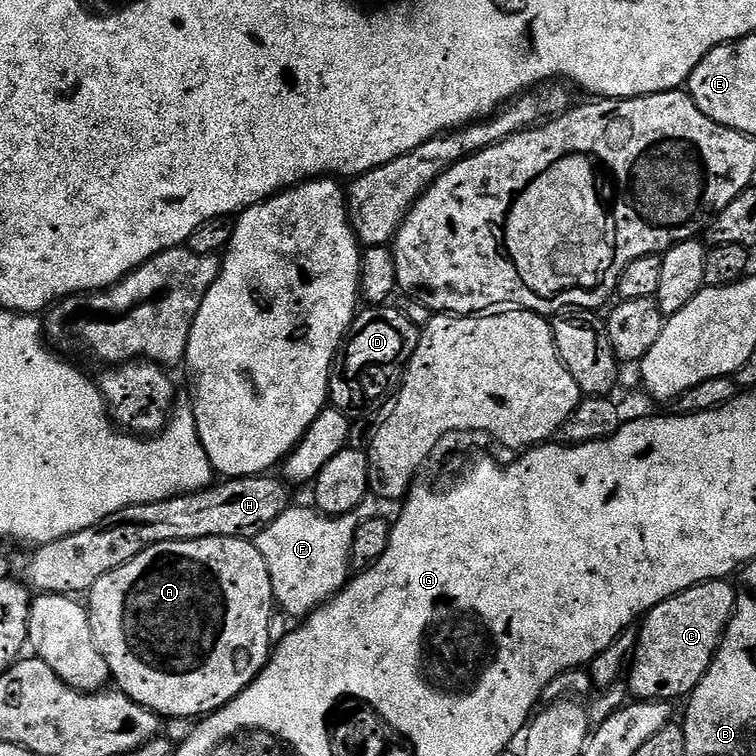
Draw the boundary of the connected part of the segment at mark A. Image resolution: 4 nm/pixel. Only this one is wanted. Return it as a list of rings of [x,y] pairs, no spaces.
[[[215,536],[214,538],[198,538],[197,540],[162,542],[150,546],[146,550],[142,550],[142,554],[138,554],[130,562],[118,566],[118,570],[106,574],[106,578],[98,578],[92,591],[87,593],[86,607],[90,630],[94,634],[94,642],[102,654],[102,658],[106,658],[106,666],[114,684],[116,680],[115,687],[124,695],[129,696],[135,704],[149,708],[161,718],[203,718],[210,712],[217,712],[219,708],[229,704],[235,696],[242,694],[242,690],[246,690],[252,685],[253,680],[267,666],[268,657],[274,648],[274,639],[272,640],[274,601],[270,586],[270,570],[266,570],[266,562],[251,540]]]

